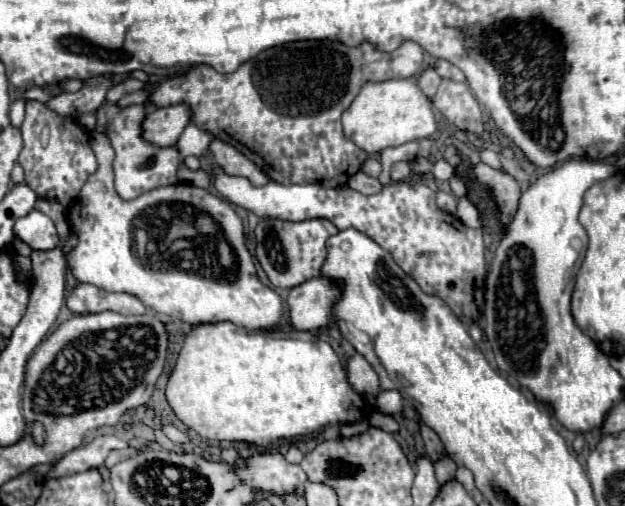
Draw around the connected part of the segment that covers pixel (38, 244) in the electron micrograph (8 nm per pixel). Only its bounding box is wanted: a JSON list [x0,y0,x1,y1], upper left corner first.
[14,209,60,251]

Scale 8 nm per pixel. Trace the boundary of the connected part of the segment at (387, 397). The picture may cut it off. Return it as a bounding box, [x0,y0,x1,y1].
[376,390,403,415]

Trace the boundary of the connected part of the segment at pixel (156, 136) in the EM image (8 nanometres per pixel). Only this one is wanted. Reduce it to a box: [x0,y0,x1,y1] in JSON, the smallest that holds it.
[142,105,190,147]

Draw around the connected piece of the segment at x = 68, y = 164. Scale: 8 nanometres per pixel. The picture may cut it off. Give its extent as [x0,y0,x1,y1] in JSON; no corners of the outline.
[18,101,98,205]

